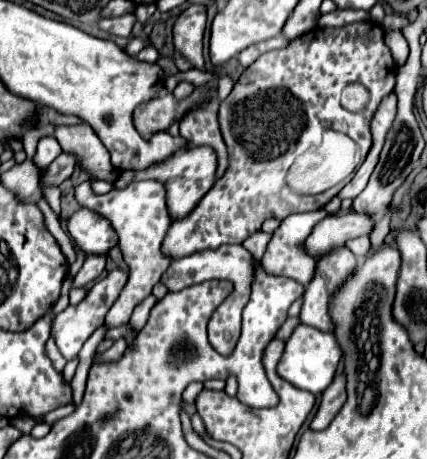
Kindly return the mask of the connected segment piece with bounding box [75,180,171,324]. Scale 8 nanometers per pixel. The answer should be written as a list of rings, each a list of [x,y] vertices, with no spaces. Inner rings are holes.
[[[145,180],[145,182],[135,182],[125,190],[113,188],[111,192],[97,196],[93,194],[89,182],[83,182],[75,186],[75,198],[81,206],[93,208],[93,212],[99,212],[101,216],[105,216],[115,228],[115,232],[119,234],[119,246],[121,246],[125,264],[129,266],[129,280],[119,296],[119,314],[121,314],[119,324],[127,324],[133,308],[149,296],[151,286],[159,282],[161,274],[171,264],[171,260],[165,258],[161,252],[161,240],[171,226],[171,218],[165,206],[165,188],[159,182]]]

